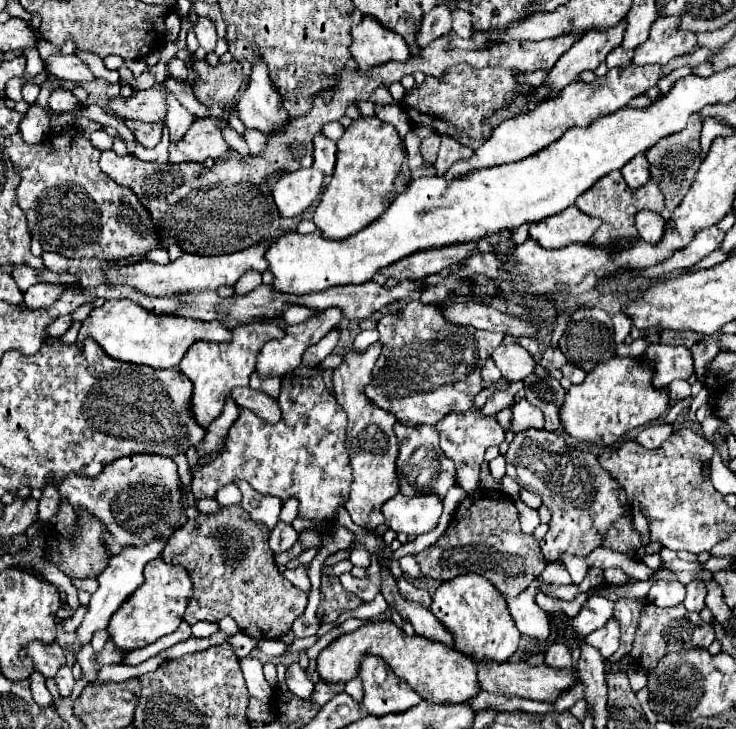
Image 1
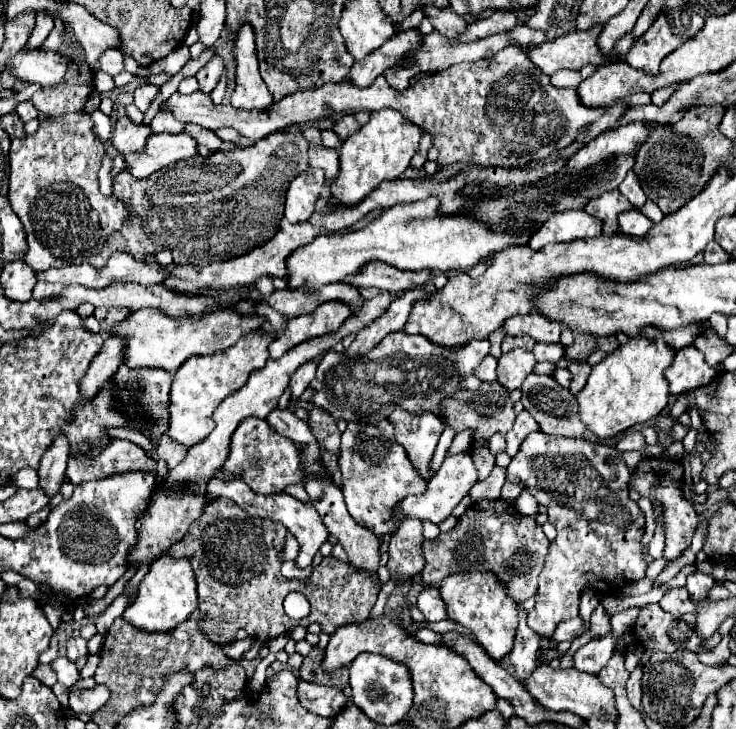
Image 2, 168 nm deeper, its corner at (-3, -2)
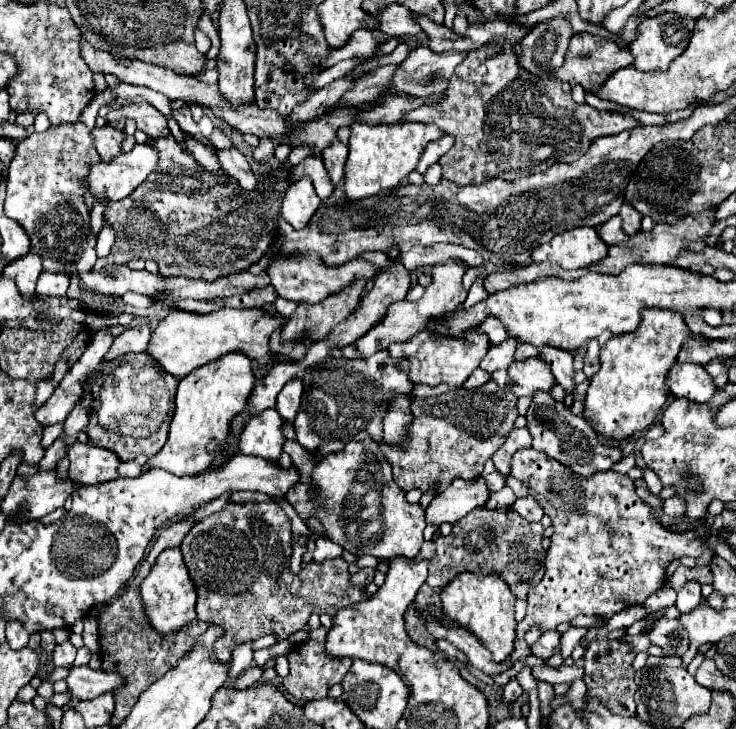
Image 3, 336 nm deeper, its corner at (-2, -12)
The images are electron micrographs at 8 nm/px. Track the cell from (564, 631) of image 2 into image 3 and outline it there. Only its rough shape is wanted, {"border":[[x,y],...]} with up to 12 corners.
{"border":[[544,632],[532,646],[538,658],[550,658],[560,648],[560,632]]}

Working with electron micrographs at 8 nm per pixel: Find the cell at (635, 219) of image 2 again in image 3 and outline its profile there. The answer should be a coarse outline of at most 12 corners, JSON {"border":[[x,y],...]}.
{"border":[[620,216],[598,226],[600,238],[608,246],[626,244],[628,234]]}

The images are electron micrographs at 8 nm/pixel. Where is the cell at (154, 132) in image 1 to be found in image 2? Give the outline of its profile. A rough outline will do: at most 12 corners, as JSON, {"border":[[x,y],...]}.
{"border":[[127,116],[115,122],[111,144],[119,154],[141,152],[151,130]]}

